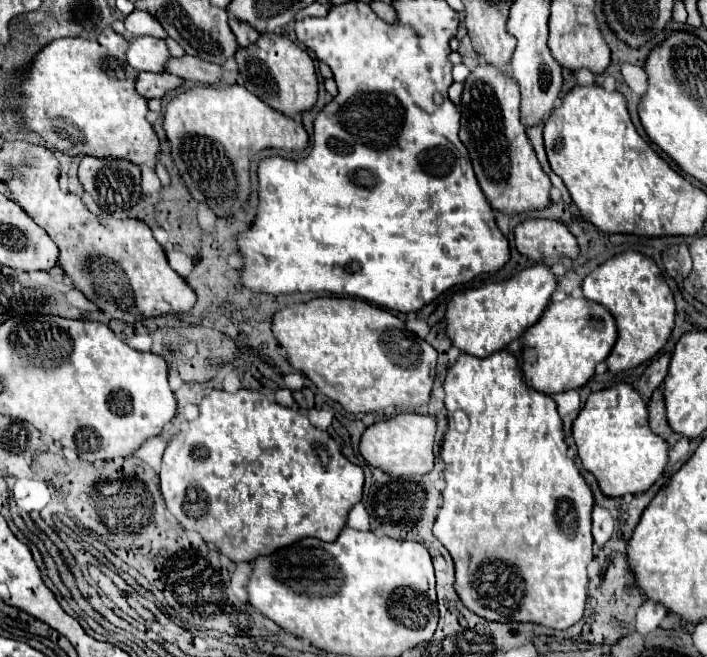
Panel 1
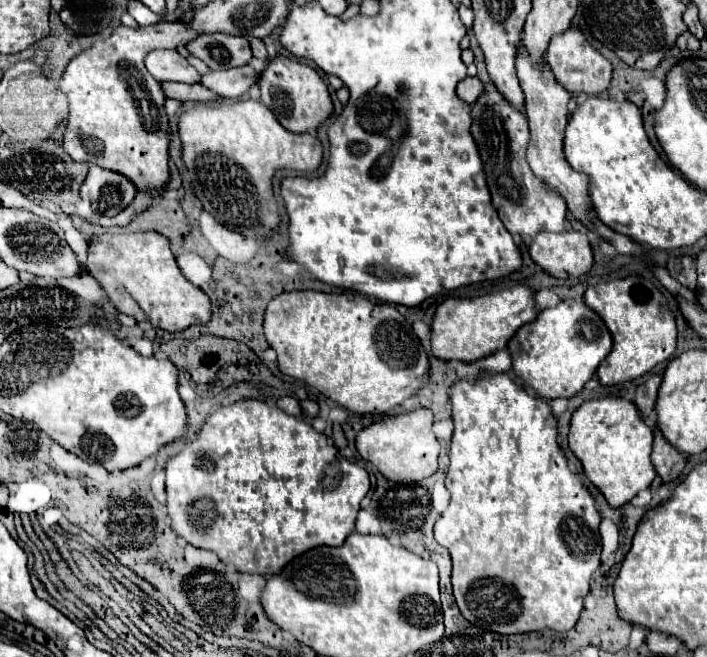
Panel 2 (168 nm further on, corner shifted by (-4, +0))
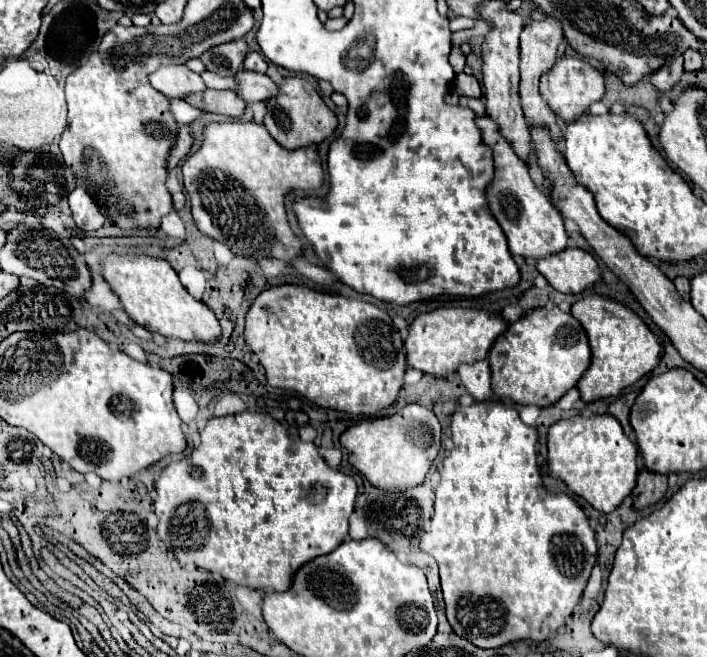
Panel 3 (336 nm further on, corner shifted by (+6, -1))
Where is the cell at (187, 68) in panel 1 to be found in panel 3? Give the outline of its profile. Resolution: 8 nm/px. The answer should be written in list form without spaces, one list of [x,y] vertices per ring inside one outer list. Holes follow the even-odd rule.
[[[238,71],[234,75],[238,87],[236,87],[236,95],[242,95],[242,99],[246,103],[254,103],[254,101],[264,101],[272,95],[276,95],[276,83],[264,75],[264,73],[256,73],[256,71]]]

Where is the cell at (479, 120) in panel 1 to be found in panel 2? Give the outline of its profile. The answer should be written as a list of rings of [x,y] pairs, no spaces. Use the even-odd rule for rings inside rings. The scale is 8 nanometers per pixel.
[[[484,92],[474,104],[472,104],[472,136],[480,148],[480,156],[484,162],[484,172],[488,178],[488,186],[492,192],[492,204],[500,214],[500,220],[504,222],[506,230],[510,234],[518,234],[518,236],[528,236],[534,238],[538,232],[546,230],[546,232],[566,232],[566,204],[562,202],[562,198],[558,194],[552,194],[544,182],[540,178],[534,176],[534,172],[530,170],[528,162],[526,162],[526,148],[530,142],[530,132],[526,126],[526,116],[518,110],[512,110],[512,106],[502,98],[502,94],[498,92]]]

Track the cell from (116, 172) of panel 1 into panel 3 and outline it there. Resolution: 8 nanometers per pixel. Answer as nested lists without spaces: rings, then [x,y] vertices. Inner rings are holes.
[[[76,187],[72,195],[68,195],[68,203],[72,209],[72,217],[76,225],[84,231],[96,231],[98,227],[104,225],[104,213],[98,207],[98,203],[84,191],[84,187]]]

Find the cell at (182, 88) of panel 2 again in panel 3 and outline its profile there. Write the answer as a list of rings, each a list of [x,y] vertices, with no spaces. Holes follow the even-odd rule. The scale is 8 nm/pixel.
[[[206,89],[198,95],[186,95],[184,101],[202,111],[222,113],[228,117],[240,117],[246,107],[246,103],[234,91],[216,91],[216,89]]]

